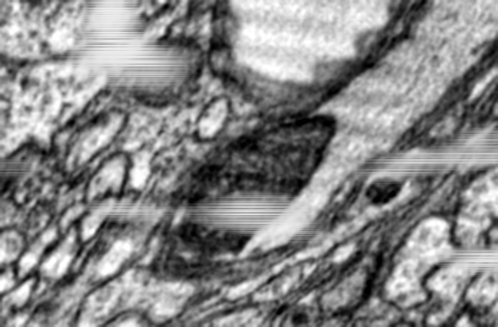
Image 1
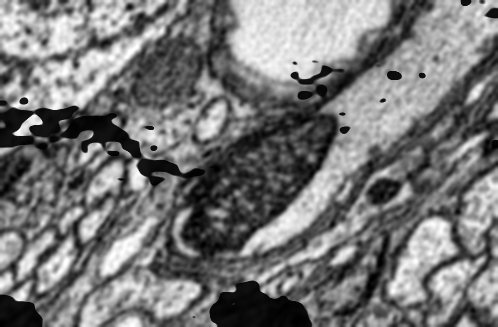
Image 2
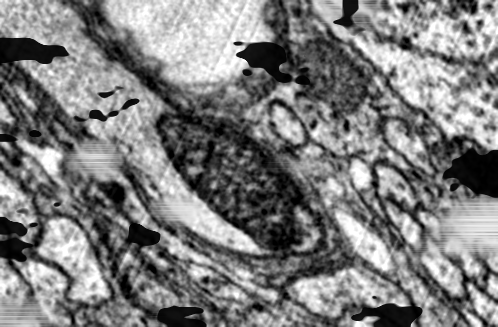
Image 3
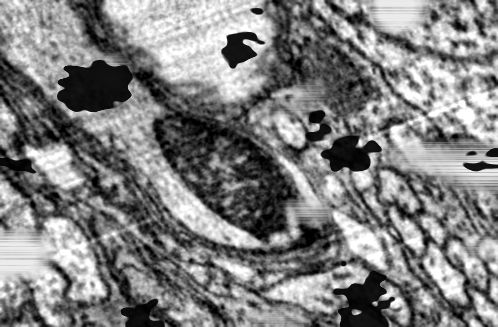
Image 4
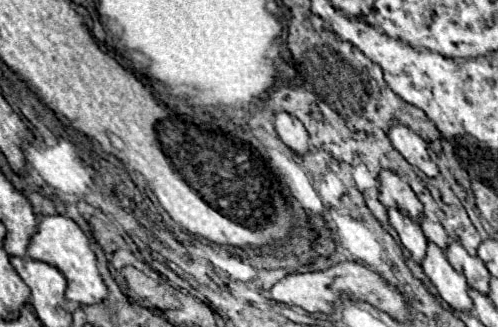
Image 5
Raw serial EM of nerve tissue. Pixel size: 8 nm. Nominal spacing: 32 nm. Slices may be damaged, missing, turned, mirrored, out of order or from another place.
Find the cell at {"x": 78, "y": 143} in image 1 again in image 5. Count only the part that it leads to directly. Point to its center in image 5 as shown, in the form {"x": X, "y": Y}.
{"x": 414, "y": 149}

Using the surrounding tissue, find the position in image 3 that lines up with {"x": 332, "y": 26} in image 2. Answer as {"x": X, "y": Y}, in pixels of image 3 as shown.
{"x": 165, "y": 26}

